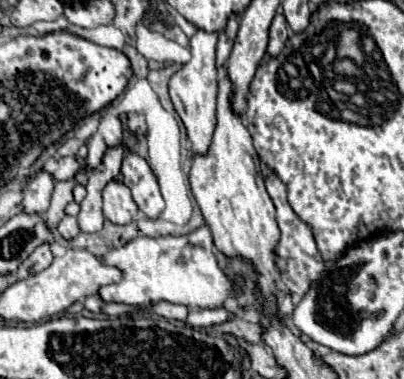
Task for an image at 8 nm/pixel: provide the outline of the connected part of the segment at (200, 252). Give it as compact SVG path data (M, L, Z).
M208 225L198 227L196 231L182 237L158 237L158 239L134 239L124 247L112 249L104 255L108 265L122 269L122 281L100 289L100 295L106 303L128 303L128 305L150 305L154 301L170 301L186 307L222 307L226 299L236 297L232 281L220 271L214 241L210 237Z

